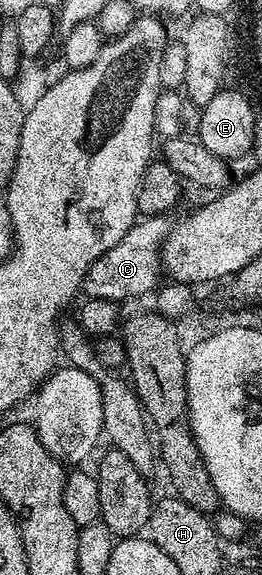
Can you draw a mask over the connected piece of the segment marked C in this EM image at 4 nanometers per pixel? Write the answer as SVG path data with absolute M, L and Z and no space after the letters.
M149 216L140 219L127 231L125 238L117 242L117 246L110 248L89 270L83 279L82 291L90 298L124 302L134 296L143 296L161 277L161 261L159 250L163 246L163 239L169 231L167 216Z

